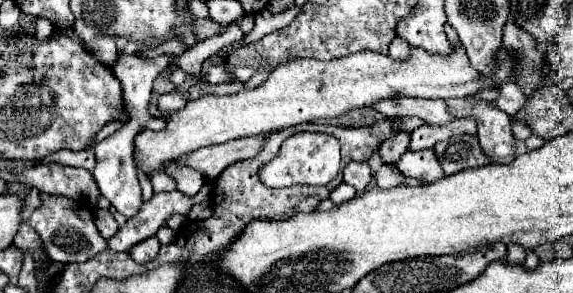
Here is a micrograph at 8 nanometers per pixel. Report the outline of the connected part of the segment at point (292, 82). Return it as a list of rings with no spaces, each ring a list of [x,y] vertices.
[[[462,43],[452,47],[448,55],[438,55],[422,47],[410,47],[410,55],[404,61],[396,61],[376,51],[358,51],[342,59],[318,61],[318,59],[292,59],[286,65],[278,65],[256,89],[242,89],[236,95],[204,95],[188,101],[186,107],[162,112],[169,117],[166,129],[142,131],[136,135],[136,157],[144,173],[152,173],[162,167],[164,161],[182,153],[190,153],[198,147],[226,143],[238,137],[252,137],[286,129],[298,123],[310,123],[318,119],[342,117],[356,107],[370,107],[382,99],[394,97],[418,97],[418,99],[458,99],[476,95],[482,89],[502,87],[502,83],[516,81],[516,53],[504,45],[496,51],[496,67],[490,75],[476,71],[470,65]]]

